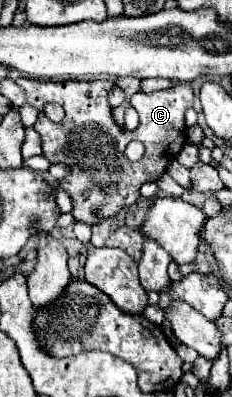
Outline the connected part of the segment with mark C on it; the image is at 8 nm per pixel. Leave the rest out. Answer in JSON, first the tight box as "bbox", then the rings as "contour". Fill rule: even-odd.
{"bbox":[16,78,194,226],"contour":[[[18,78],[16,84],[26,92],[28,104],[40,112],[34,128],[42,136],[44,156],[52,164],[66,164],[72,168],[72,172],[58,182],[60,188],[72,198],[72,216],[76,222],[96,226],[116,216],[120,208],[132,206],[140,196],[140,186],[144,182],[158,180],[164,174],[168,162],[176,158],[176,154],[184,146],[184,112],[192,106],[194,100],[194,92],[188,84],[176,84],[168,90],[158,90],[150,94],[134,94],[130,102],[140,114],[140,124],[132,132],[120,128],[113,119],[108,92],[115,86],[114,81],[40,82],[30,78]],[[48,102],[56,102],[64,108],[66,116],[62,122],[56,124],[44,116],[42,110]],[[132,140],[142,140],[146,146],[144,158],[140,158],[138,162],[128,162],[124,156],[124,150]]]}

